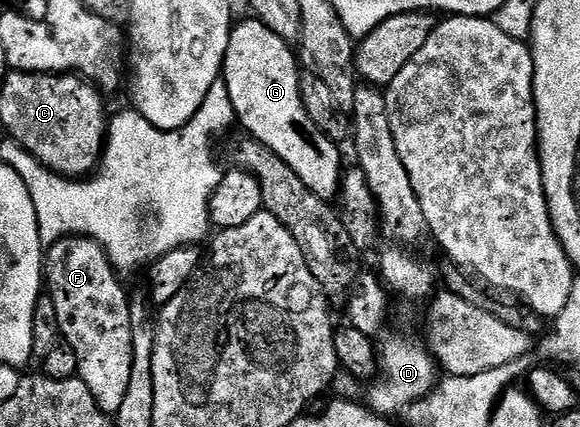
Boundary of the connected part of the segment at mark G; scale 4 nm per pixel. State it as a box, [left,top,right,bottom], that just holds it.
[222,19,342,202]

